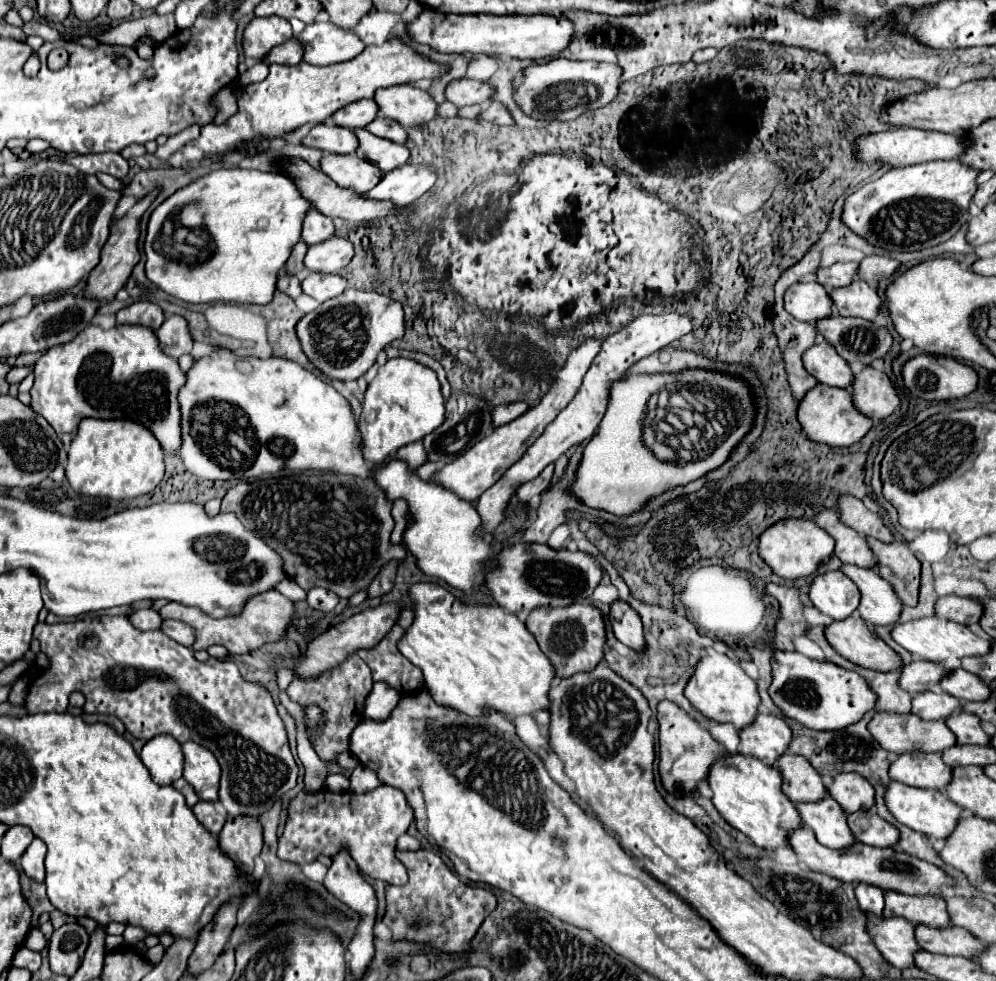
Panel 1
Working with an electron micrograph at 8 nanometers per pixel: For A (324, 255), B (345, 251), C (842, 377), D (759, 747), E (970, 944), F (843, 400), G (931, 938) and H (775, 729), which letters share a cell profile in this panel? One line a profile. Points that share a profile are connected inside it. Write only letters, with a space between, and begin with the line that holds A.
A B
C
D H
E G
F

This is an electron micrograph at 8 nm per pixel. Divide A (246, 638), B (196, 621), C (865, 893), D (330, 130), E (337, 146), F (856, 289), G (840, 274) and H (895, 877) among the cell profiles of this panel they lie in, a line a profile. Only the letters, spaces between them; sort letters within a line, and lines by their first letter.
A B
C
D E
F
G
H

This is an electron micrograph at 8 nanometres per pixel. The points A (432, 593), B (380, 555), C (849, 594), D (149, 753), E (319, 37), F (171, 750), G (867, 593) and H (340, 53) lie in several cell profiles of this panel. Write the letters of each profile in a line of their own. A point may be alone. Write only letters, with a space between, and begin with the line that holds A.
A
B
C
D F
E H
G

